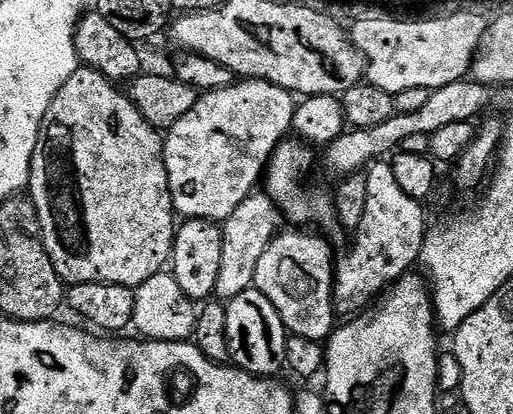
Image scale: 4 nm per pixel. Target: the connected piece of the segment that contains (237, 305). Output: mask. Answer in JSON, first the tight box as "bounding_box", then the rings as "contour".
{"bounding_box":[227,288,288,377],"contour":[[[253,288],[227,303],[227,342],[231,363],[258,377],[273,377],[285,365],[288,331],[275,306]]]}

